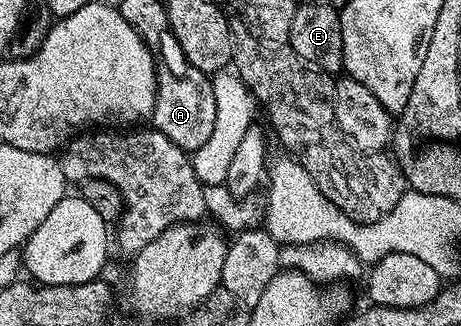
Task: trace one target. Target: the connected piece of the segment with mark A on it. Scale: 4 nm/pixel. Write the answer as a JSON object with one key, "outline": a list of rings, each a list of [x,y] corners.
{"outline":[[[170,31],[164,32],[164,37],[157,45],[157,61],[161,68],[158,70],[159,86],[155,92],[155,106],[149,118],[150,124],[165,139],[177,143],[183,152],[193,155],[213,135],[213,123],[217,123],[217,99],[213,95],[212,78],[208,74],[197,71],[185,59],[185,51],[177,43]]]}

